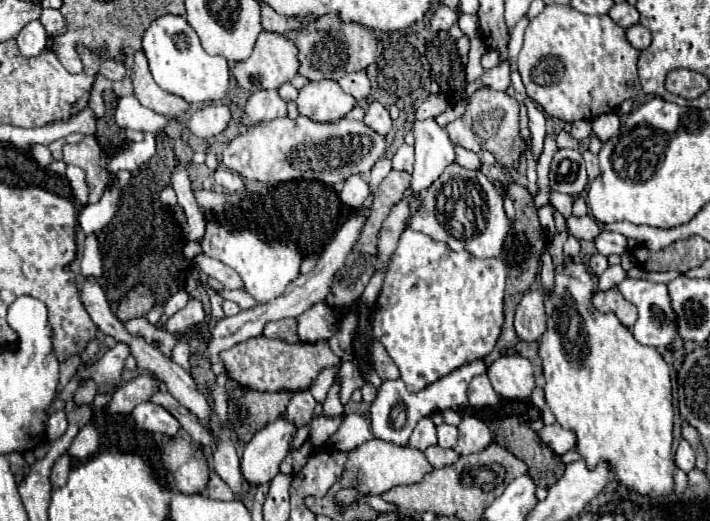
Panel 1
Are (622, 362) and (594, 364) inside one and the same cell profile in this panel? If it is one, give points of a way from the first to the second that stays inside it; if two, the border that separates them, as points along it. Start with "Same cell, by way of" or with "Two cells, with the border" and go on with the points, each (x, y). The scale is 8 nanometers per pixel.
Same cell, by way of (608, 352)

